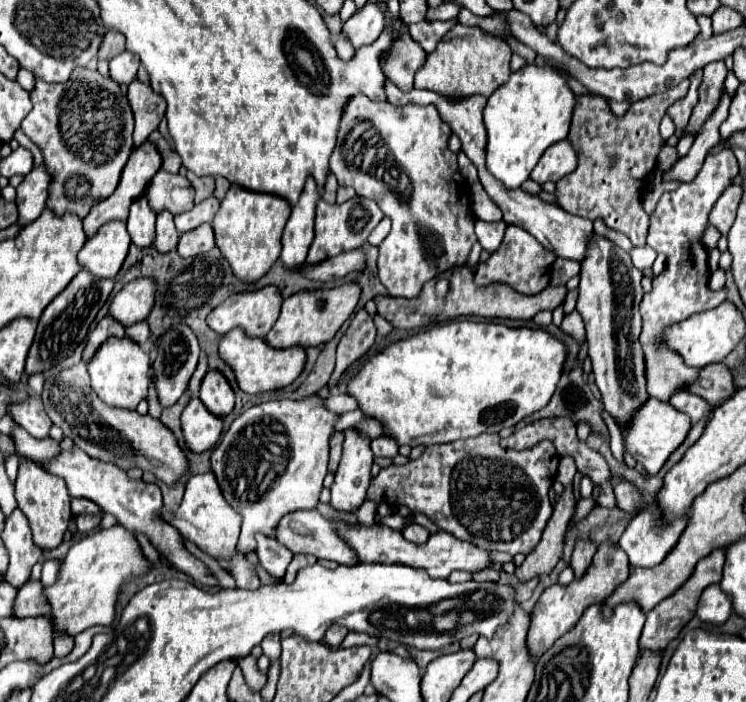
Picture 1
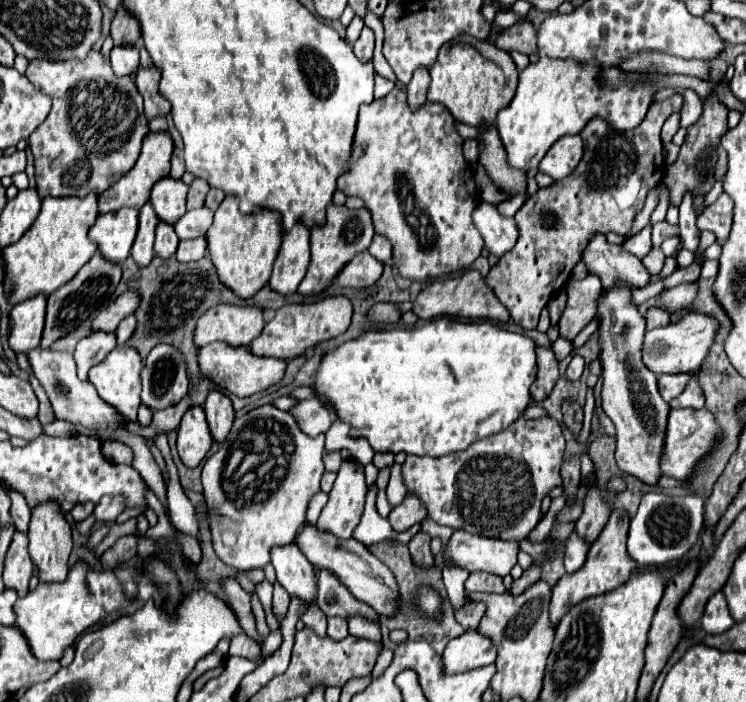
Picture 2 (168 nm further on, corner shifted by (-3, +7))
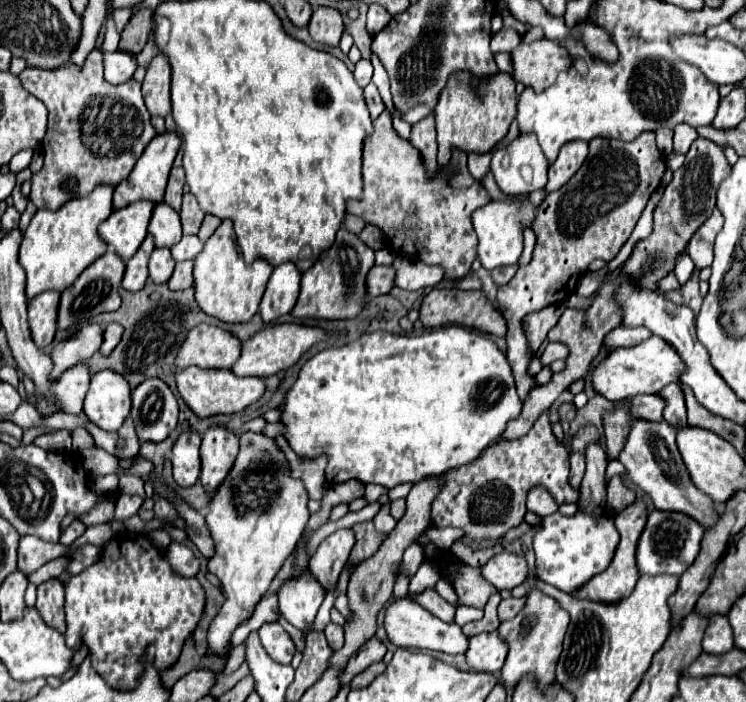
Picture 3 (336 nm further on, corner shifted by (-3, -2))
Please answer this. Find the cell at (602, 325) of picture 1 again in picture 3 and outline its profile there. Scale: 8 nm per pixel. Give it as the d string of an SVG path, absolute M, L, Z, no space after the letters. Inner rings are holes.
M630 419L630 433L628 439L618 455L618 461L626 467L626 477L630 479L630 483L634 483L638 489L642 489L646 495L650 495L650 499L654 501L654 505L662 511L682 511L690 517L694 517L696 521L700 521L700 525L710 527L716 523L718 513L712 507L712 499L704 493L700 493L692 481L690 475L682 463L682 457L678 453L676 447L676 429L670 423L652 423L648 419Z

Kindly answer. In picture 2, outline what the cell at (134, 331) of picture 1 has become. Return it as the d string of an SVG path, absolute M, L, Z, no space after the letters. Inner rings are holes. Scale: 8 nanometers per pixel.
M126 316L120 324L118 324L118 328L116 328L116 344L118 346L126 346L126 342L128 342L128 338L132 336L132 330L136 328L136 318L134 316Z

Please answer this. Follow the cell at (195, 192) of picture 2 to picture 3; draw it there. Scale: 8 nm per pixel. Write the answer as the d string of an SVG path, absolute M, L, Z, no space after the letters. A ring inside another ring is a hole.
M184 193L184 201L182 201L182 209L180 209L180 217L182 217L184 235L198 233L200 223L202 223L202 219L204 219L204 211L200 211L200 205L196 203L196 197L194 197L192 193Z

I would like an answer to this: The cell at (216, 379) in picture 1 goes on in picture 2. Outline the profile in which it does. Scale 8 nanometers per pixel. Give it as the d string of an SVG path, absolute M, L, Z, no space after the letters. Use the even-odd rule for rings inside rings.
M216 390L210 392L210 396L204 404L204 412L206 412L210 432L212 432L212 440L222 444L232 428L232 422L234 422L234 410L232 410L230 398Z

